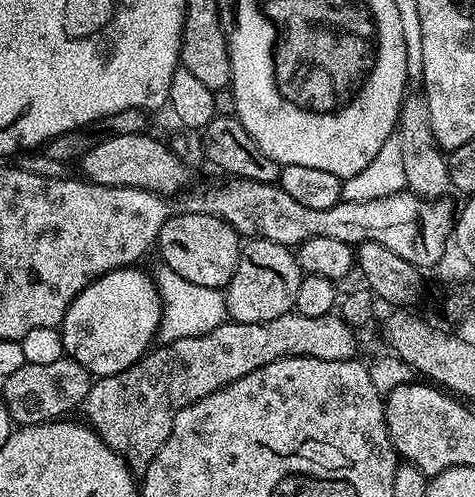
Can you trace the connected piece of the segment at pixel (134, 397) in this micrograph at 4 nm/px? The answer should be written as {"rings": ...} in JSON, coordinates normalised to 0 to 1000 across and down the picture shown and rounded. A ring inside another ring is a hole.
{"rings":[[[621,624],[594,632],[594,640],[568,640],[568,648],[541,652],[501,652],[474,648],[423,676],[375,680],[339,690],[305,708],[286,732],[238,757],[208,759],[196,771],[189,793],[173,815],[175,843],[219,883],[248,915],[259,920],[280,952],[299,954],[324,930],[324,913],[341,905],[349,881],[358,881],[358,865],[366,857],[366,841],[392,817],[434,801],[434,793],[451,793],[451,785],[467,785],[484,769],[501,769],[501,761],[518,761],[518,753],[535,753],[552,736],[568,728],[585,728],[613,716],[644,720],[678,720],[680,724],[737,724],[749,710],[752,662],[741,658],[714,632],[693,632],[653,640]]]}

